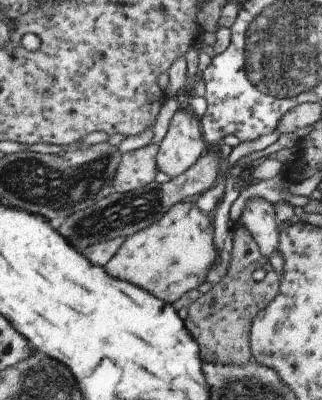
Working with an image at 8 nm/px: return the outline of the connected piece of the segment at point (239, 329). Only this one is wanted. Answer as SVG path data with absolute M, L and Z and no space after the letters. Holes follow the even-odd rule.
M243 228L237 230L233 260L229 262L229 274L217 286L213 286L211 292L201 294L201 298L189 306L189 316L185 320L189 332L201 346L203 362L239 364L239 366L249 364L255 358L251 344L251 330L255 318L279 296L281 288L283 288L283 274L273 270L269 258L261 252L261 246L243 246ZM259 268L267 272L263 282L253 280L253 274Z

